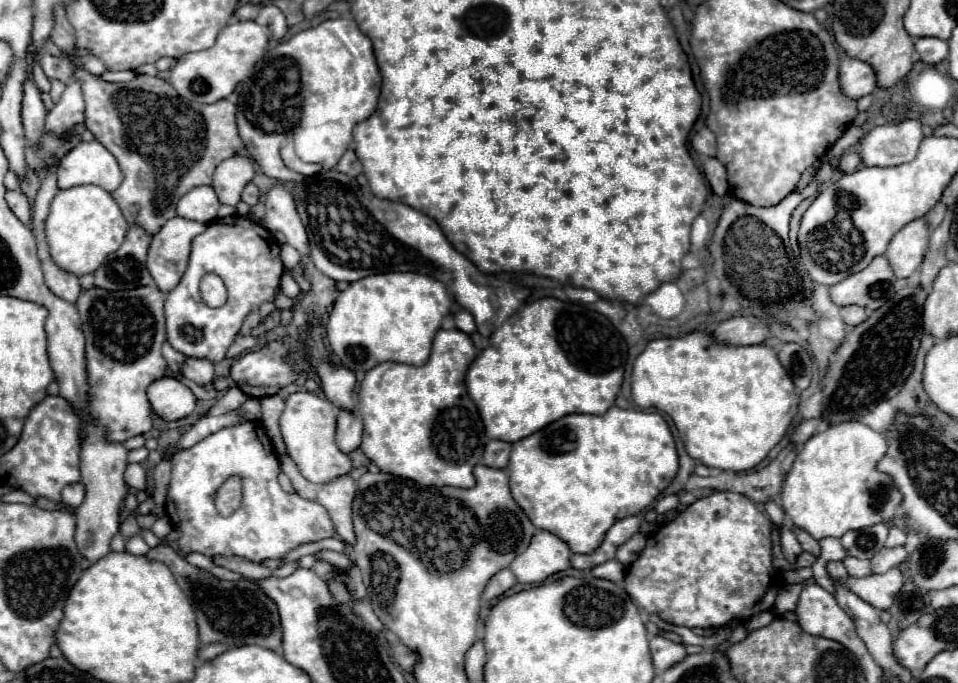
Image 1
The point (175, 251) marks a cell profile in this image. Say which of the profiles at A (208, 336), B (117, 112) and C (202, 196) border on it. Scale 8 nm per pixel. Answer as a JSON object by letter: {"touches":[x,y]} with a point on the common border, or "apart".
{"A":{"touches":[188,259]},"B":{"touches":[163,224]},"C":{"touches":[191,219]}}

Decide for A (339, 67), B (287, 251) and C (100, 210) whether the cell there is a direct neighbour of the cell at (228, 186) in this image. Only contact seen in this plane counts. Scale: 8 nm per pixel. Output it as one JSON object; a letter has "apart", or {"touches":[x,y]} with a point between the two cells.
{"A":{"touches":[252,158]},"B":"apart","C":"apart"}

